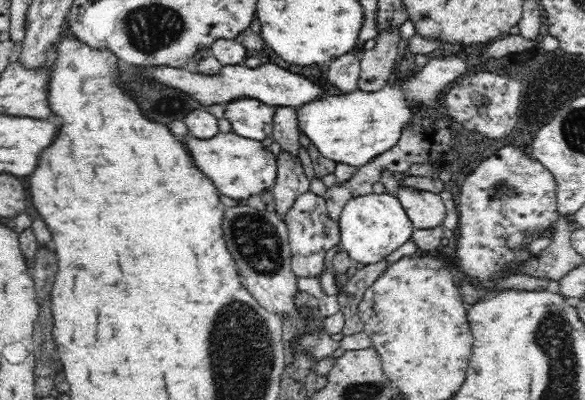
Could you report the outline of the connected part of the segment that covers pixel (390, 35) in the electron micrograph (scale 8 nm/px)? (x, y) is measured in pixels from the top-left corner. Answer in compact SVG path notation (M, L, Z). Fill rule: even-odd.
M397 28L395 30L384 30L375 38L375 47L369 49L369 51L365 50L364 53L361 54L360 76L358 79L359 90L371 93L371 91L375 92L383 89L383 86L387 84L387 81L396 66L395 59L397 59L398 54L397 45L399 43L399 37L400 31Z

